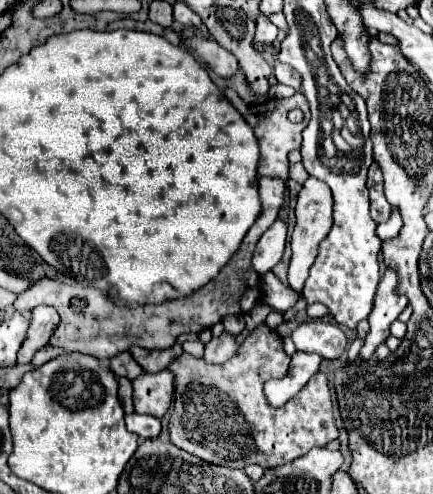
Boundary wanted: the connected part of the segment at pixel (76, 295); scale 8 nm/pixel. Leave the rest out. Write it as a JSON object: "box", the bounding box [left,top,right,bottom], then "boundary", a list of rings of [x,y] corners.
{"box":[17,178,285,360],"boundary":[[[259,178],[259,194],[263,202],[263,214],[257,218],[255,226],[247,232],[239,252],[229,260],[229,264],[221,270],[221,274],[213,282],[199,288],[195,294],[187,298],[173,300],[173,302],[159,304],[159,306],[125,308],[125,306],[119,306],[107,300],[107,296],[101,290],[85,288],[85,286],[69,286],[57,280],[43,278],[39,282],[33,282],[25,292],[17,296],[17,310],[27,312],[41,304],[55,308],[61,320],[49,344],[67,348],[71,352],[73,350],[83,352],[83,354],[95,356],[97,360],[113,358],[121,352],[127,352],[131,346],[141,346],[147,350],[169,348],[175,344],[179,334],[187,334],[187,332],[199,334],[207,328],[213,328],[225,316],[251,312],[261,302],[261,294],[259,294],[261,274],[255,272],[255,268],[251,266],[253,250],[261,234],[269,228],[271,222],[275,222],[277,212],[281,210],[285,202],[285,182],[279,178]]]}

